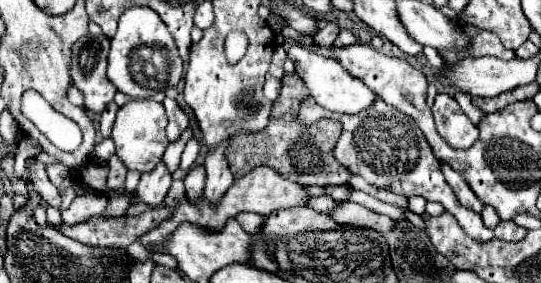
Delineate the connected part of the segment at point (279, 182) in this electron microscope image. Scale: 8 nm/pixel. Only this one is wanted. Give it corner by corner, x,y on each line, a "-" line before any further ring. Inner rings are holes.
258,167
258,169
252,169
250,175
238,179
226,193
226,197
222,197
222,201
218,205
214,205
214,209
210,209
210,205
206,205
206,199
200,201
200,205
192,205
190,199
186,197
186,189
184,189
184,183
182,181
174,181
172,183
172,189
164,201
164,205
170,205
170,207
176,207
176,213
170,221
162,223
158,229
150,231
146,235
146,241
142,241
142,245
146,245
146,251
148,253
154,253
152,245
156,247
158,243
166,241
174,231
176,227
180,227
182,223
192,223
192,225
198,225
198,227
204,227
208,231
222,231
226,221
236,217
238,213
244,213
244,211
252,211
252,213
258,213
262,217
268,217
270,213
278,211
278,209
290,209
290,207
306,207
310,195
304,191
304,187
300,187
298,183
294,181
286,181
284,177
280,177
278,173
274,173
274,169
270,167

